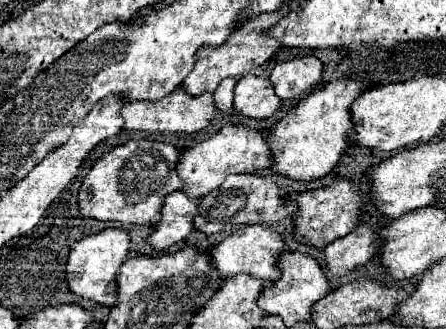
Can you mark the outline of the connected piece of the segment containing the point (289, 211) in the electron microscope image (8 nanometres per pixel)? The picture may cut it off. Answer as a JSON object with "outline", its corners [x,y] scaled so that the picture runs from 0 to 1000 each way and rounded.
{"outline":[[[520,529],[493,559],[493,571],[475,578],[466,596],[453,596],[444,614],[444,657],[435,657],[435,693],[453,711],[484,711],[516,705],[529,693],[529,681],[592,681],[650,711],[650,669],[659,650],[664,620],[641,620],[637,590],[614,553],[570,529]]]}

